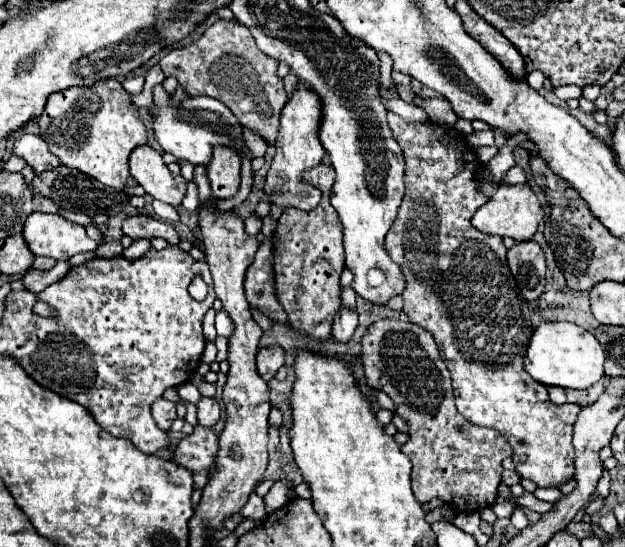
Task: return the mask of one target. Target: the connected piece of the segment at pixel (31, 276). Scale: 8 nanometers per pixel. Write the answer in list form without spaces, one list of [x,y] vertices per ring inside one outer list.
[[[58,261],[57,264],[49,271],[40,271],[40,269],[28,269],[24,275],[24,285],[30,291],[42,291],[49,285],[59,281],[68,274],[71,267],[68,261]]]

